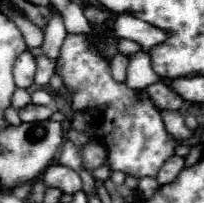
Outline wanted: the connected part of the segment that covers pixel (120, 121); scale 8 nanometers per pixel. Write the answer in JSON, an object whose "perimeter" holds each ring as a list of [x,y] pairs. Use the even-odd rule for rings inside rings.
{"perimeter":[[[66,35],[58,67],[66,87],[72,91],[72,107],[84,111],[88,107],[108,105],[100,125],[98,139],[108,149],[108,161],[114,171],[122,171],[134,177],[156,177],[162,163],[174,153],[178,145],[164,129],[158,109],[144,91],[132,91],[124,83],[116,83],[110,75],[108,61],[92,47],[90,37],[86,35]]]}

